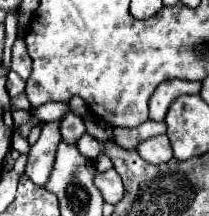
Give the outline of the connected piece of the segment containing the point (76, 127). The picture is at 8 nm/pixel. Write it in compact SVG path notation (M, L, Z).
M66 114L64 116L64 122L62 122L62 140L66 144L76 144L78 138L86 132L84 128L84 122L80 116L76 114Z

